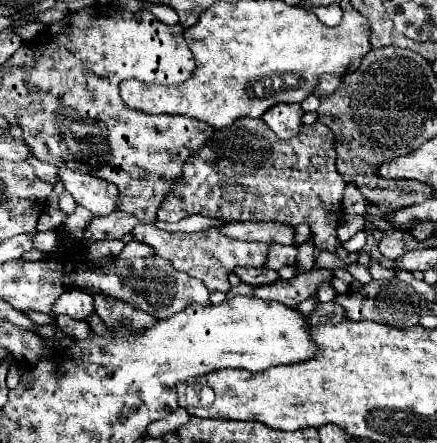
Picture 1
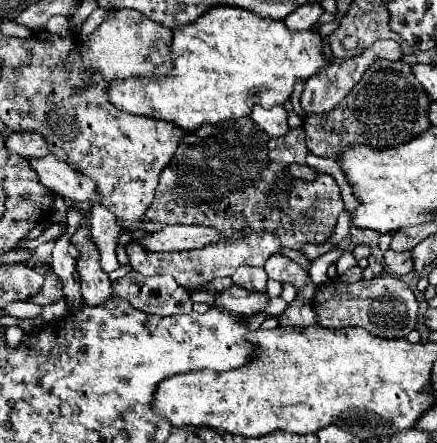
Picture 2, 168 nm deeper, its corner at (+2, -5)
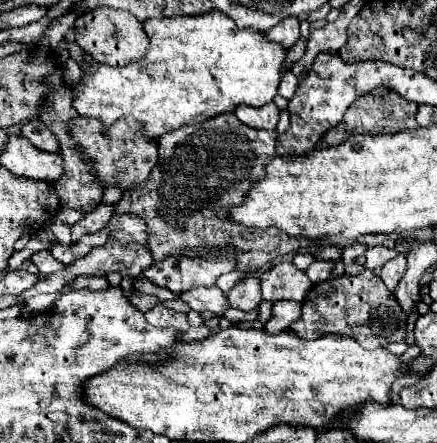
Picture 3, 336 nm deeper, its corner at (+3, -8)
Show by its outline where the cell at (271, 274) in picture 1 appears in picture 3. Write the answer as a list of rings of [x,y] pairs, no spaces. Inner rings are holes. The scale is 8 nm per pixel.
[[[248,276],[248,278],[240,280],[228,292],[228,300],[230,300],[230,306],[238,308],[238,310],[254,310],[254,308],[258,308],[258,304],[262,302],[260,280],[256,276]]]

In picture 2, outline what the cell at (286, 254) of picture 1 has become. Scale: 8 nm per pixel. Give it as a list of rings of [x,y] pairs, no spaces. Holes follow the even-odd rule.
[[[279,253],[271,255],[263,269],[269,275],[269,279],[275,279],[279,283],[291,283],[297,293],[301,293],[305,289],[305,285],[311,283],[307,271],[301,265],[297,265],[295,261],[291,261],[289,257],[283,257]]]

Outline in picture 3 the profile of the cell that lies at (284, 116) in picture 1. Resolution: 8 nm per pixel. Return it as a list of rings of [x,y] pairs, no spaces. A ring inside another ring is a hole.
[[[270,102],[270,104],[264,104],[260,108],[242,106],[242,108],[238,108],[236,116],[244,124],[250,124],[250,128],[274,132],[276,130],[276,124],[278,124],[278,112],[280,112],[278,106],[274,102]]]

